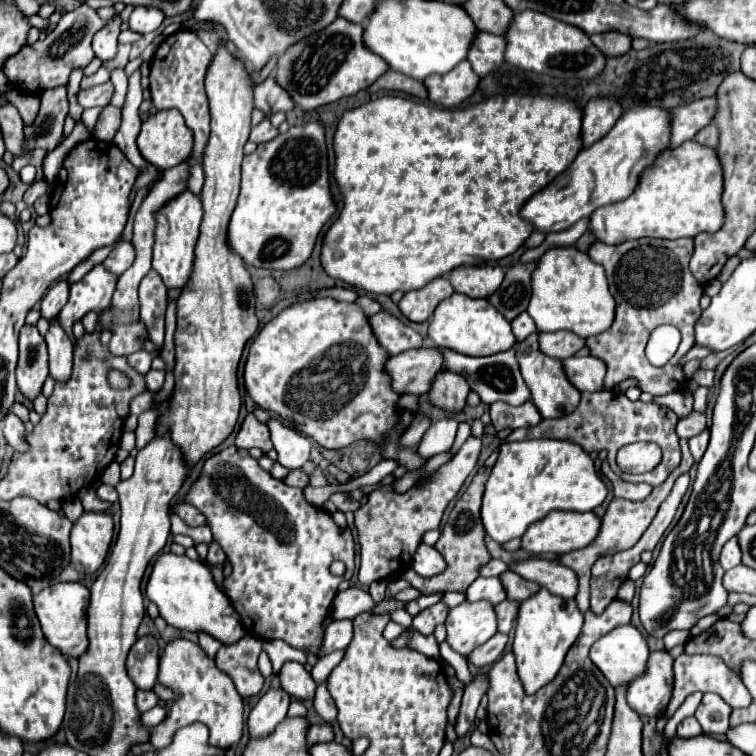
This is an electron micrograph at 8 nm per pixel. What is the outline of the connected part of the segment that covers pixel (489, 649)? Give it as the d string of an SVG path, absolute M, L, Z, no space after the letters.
M497 632L491 640L487 640L483 646L475 648L469 656L469 662L473 662L477 668L485 668L489 664L493 664L501 654L503 654L503 648L507 644L507 634L501 634Z

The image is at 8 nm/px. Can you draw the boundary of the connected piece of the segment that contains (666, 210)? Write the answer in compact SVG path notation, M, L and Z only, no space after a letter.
M691 140L673 148L671 152L669 150L663 152L657 164L645 170L639 186L627 200L597 208L591 216L591 230L605 244L621 244L631 238L677 240L677 238L695 238L701 232L717 232L725 222L721 192L723 192L723 172L721 172L721 162L717 160L717 150L705 148L695 140Z

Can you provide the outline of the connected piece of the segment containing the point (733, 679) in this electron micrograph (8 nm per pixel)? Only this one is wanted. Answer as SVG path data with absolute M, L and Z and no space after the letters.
M681 654L679 658L675 658L673 672L675 672L675 688L673 688L673 696L671 696L671 702L669 702L667 712L665 712L665 716L669 716L669 718L683 704L683 700L689 694L693 694L693 692L719 694L731 708L747 708L752 702L752 697L740 677L734 672L729 672L729 668L723 664L723 660L719 656L711 656L711 654L695 654L695 656Z

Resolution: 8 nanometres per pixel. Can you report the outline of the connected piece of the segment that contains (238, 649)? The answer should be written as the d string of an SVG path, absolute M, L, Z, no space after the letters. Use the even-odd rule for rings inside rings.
M245 636L239 644L219 648L215 664L219 670L231 676L237 692L243 698L255 696L263 688L263 676L257 668L257 658L261 654L261 644L255 644L255 636Z

